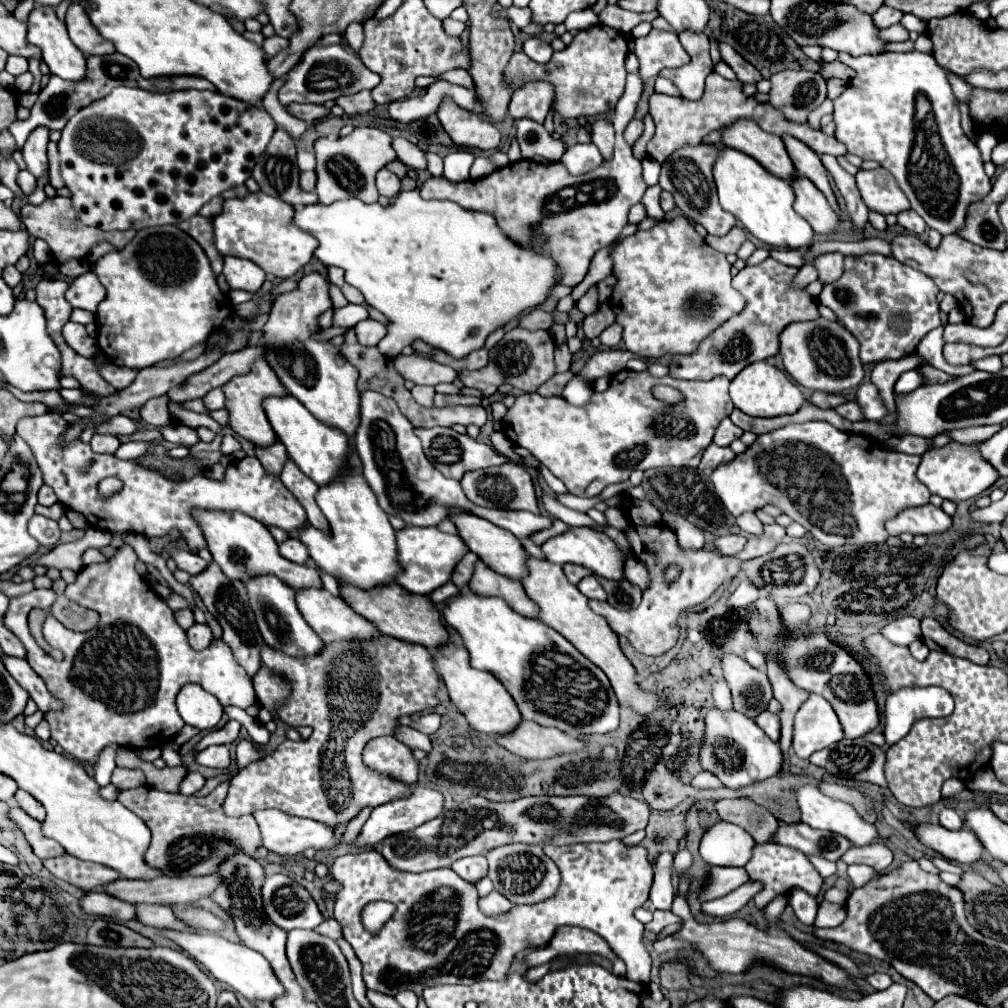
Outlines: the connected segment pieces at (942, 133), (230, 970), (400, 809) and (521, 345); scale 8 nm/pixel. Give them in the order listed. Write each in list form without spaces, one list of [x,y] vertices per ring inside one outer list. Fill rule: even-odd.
[[[914,50],[914,52],[904,52],[904,54],[884,52],[884,54],[878,54],[878,56],[860,56],[860,58],[852,58],[852,56],[840,52],[838,58],[840,58],[844,64],[848,64],[850,68],[854,68],[854,70],[856,70],[856,76],[854,76],[854,80],[848,82],[846,90],[834,100],[834,124],[836,124],[834,138],[840,140],[840,142],[848,148],[848,154],[860,156],[862,160],[876,160],[882,168],[886,168],[886,170],[896,178],[900,190],[904,190],[906,198],[910,200],[912,210],[916,210],[916,212],[926,220],[926,224],[928,224],[930,228],[936,228],[940,234],[956,234],[956,228],[960,228],[960,224],[964,222],[964,212],[966,212],[968,204],[970,204],[972,200],[980,200],[982,196],[986,196],[986,194],[990,192],[990,188],[992,188],[992,180],[990,180],[990,178],[986,176],[986,172],[984,172],[982,154],[980,154],[978,146],[976,146],[974,142],[970,142],[970,140],[966,138],[966,134],[962,132],[962,126],[960,126],[960,110],[958,110],[958,98],[956,98],[954,92],[952,92],[952,86],[950,86],[950,82],[948,82],[946,72],[936,64],[936,60],[934,60],[932,54],[924,54],[924,52],[916,52],[916,50]],[[918,94],[926,94],[928,102],[932,104],[934,122],[928,124],[928,128],[926,128],[926,124],[920,124],[920,122],[916,120],[916,96],[918,96]]]
[[[162,930],[168,938],[172,938],[180,948],[184,948],[196,962],[200,962],[216,980],[228,984],[234,992],[242,994],[250,1002],[254,1000],[276,1000],[284,996],[284,986],[276,978],[274,970],[270,968],[268,960],[260,956],[256,950],[250,950],[244,944],[234,944],[224,940],[216,934],[192,934],[192,932],[174,932],[174,930]]]
[[[414,788],[406,798],[396,798],[396,800],[390,800],[378,808],[372,810],[370,818],[366,820],[366,824],[362,826],[360,834],[356,836],[356,840],[352,842],[352,846],[360,846],[360,848],[372,848],[374,844],[378,844],[384,836],[390,836],[390,834],[400,834],[400,832],[408,832],[408,830],[414,830],[416,826],[436,818],[440,812],[442,812],[442,794],[436,792],[436,790],[430,790],[430,788]]]
[[[512,328],[504,334],[504,338],[490,350],[488,366],[480,370],[460,370],[458,380],[464,386],[476,386],[484,396],[490,396],[496,392],[500,384],[512,384],[518,390],[524,392],[536,392],[538,386],[542,386],[546,380],[550,380],[556,374],[554,366],[554,340],[548,334],[548,330],[536,330],[528,332],[522,328]]]

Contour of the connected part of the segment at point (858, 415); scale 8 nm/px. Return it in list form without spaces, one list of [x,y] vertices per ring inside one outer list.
[[[852,400],[852,402],[846,402],[846,404],[842,404],[842,406],[838,406],[838,408],[834,408],[840,416],[844,416],[846,420],[850,420],[850,422],[854,422],[854,420],[864,420],[864,416],[862,416],[862,412],[860,412],[860,408],[858,408],[858,404]]]

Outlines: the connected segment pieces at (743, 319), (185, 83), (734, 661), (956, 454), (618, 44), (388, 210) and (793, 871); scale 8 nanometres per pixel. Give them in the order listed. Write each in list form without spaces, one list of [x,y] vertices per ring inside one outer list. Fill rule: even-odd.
[[[766,258],[758,266],[742,268],[732,278],[732,286],[746,298],[744,308],[738,316],[728,318],[706,340],[702,340],[696,352],[674,356],[670,362],[670,376],[678,380],[710,380],[714,376],[726,376],[732,380],[748,364],[776,356],[778,334],[786,324],[792,320],[816,320],[820,316],[812,296],[804,290],[796,292],[788,288],[788,282],[796,272],[798,268],[780,264],[772,258]]]
[[[114,52],[108,56],[86,56],[86,78],[84,80],[76,80],[76,82],[68,82],[62,80],[58,76],[52,76],[50,82],[38,92],[38,100],[32,106],[30,118],[28,120],[16,120],[8,130],[12,132],[12,136],[16,138],[16,150],[20,150],[28,138],[28,134],[38,128],[38,126],[46,126],[50,130],[62,130],[66,126],[66,122],[70,120],[70,116],[74,116],[80,108],[88,106],[92,100],[102,98],[104,94],[108,94],[112,88],[116,86],[134,86],[134,88],[142,88],[142,90],[152,90],[152,92],[170,92],[170,90],[186,90],[186,88],[196,88],[196,90],[216,90],[212,82],[208,82],[206,78],[200,76],[160,76],[160,78],[142,78],[136,64],[132,60],[128,60],[126,56]],[[112,64],[118,64],[122,70],[116,76],[108,74],[108,68]]]
[[[734,654],[722,658],[722,668],[732,690],[736,712],[756,718],[762,710],[766,710],[772,698],[772,688],[762,670],[752,668],[744,658]]]
[[[948,442],[942,448],[936,450],[928,450],[922,456],[922,462],[918,466],[918,480],[924,482],[928,486],[928,490],[932,494],[938,494],[946,500],[952,502],[960,502],[960,500],[970,500],[976,498],[980,492],[984,492],[986,488],[990,488],[996,480],[998,480],[998,472],[996,468],[982,458],[980,454],[980,442],[974,444],[958,444],[958,442]]]
[[[596,24],[580,30],[564,50],[552,54],[548,64],[532,62],[528,60],[528,56],[524,56],[524,52],[516,52],[504,74],[508,76],[512,88],[518,88],[526,80],[552,82],[556,86],[554,106],[562,118],[596,116],[612,110],[624,92],[626,74],[628,74],[624,68],[626,54],[628,54],[626,38],[616,28]]]
[[[418,190],[400,192],[388,206],[380,206],[378,202],[364,204],[358,198],[348,198],[332,204],[294,208],[292,222],[318,240],[314,256],[326,266],[344,268],[346,282],[356,286],[366,302],[390,320],[388,334],[378,342],[380,352],[390,358],[400,354],[402,348],[410,346],[416,338],[454,358],[462,358],[482,348],[486,336],[498,326],[542,304],[556,284],[556,264],[530,248],[512,244],[496,226],[494,216],[464,210],[448,200],[422,200]]]
[[[756,844],[754,850],[752,850],[752,858],[746,864],[745,869],[749,874],[750,880],[756,882],[762,882],[762,890],[754,896],[756,900],[756,906],[762,910],[772,898],[776,898],[778,894],[786,894],[790,888],[798,886],[802,890],[806,890],[808,894],[816,896],[822,888],[822,882],[824,878],[816,872],[816,868],[812,866],[812,862],[798,850],[788,850],[784,846],[778,846],[778,844]]]

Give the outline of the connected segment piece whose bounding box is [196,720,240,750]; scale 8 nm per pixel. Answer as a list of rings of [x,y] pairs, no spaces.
[[[228,720],[226,726],[218,728],[218,730],[212,730],[208,732],[196,746],[196,750],[202,750],[206,746],[212,746],[212,744],[230,744],[238,738],[238,732],[240,732],[240,724],[236,720]]]

